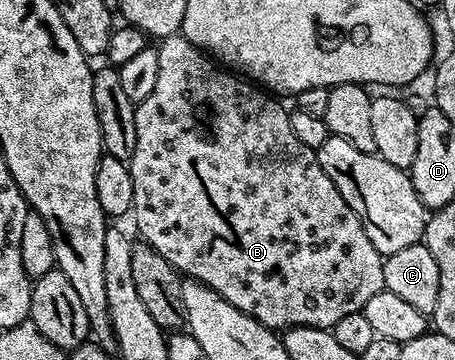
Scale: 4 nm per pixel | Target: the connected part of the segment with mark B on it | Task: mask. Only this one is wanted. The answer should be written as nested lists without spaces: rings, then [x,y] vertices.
[[[181,35],[162,38],[157,48],[159,50],[157,83],[150,95],[136,104],[137,147],[133,147],[133,155],[129,162],[133,179],[131,208],[135,225],[143,236],[140,238],[149,247],[153,247],[157,255],[169,259],[172,267],[179,270],[184,278],[208,285],[210,289],[217,291],[217,295],[233,303],[237,311],[257,319],[257,323],[272,331],[286,331],[295,325],[330,329],[337,323],[337,319],[363,310],[365,303],[369,303],[370,297],[377,295],[384,288],[384,254],[379,253],[377,247],[373,247],[369,235],[365,235],[365,227],[361,219],[355,214],[353,207],[349,207],[349,203],[341,199],[341,191],[337,191],[333,179],[329,179],[329,175],[321,171],[316,150],[301,143],[293,133],[293,128],[290,126],[290,112],[287,109],[283,110],[283,105],[279,102],[282,100],[276,99],[270,92],[264,91],[250,80],[220,67],[208,54],[193,43],[189,43]]]

